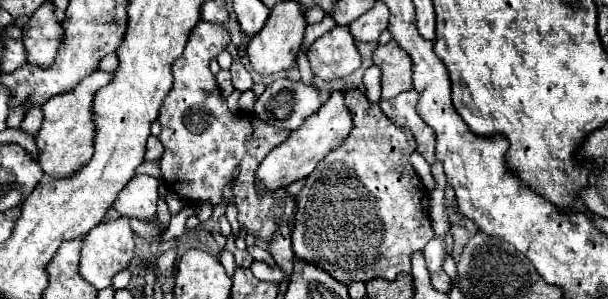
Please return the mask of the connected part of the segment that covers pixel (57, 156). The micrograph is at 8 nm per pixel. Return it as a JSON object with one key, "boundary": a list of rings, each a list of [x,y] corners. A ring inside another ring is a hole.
{"boundary":[[[94,70],[90,76],[86,76],[72,92],[52,96],[42,106],[44,122],[36,136],[36,144],[40,150],[40,166],[46,174],[52,176],[68,176],[82,168],[84,162],[88,162],[94,154],[94,138],[96,138],[96,122],[94,122],[94,96],[96,90],[108,84],[114,78],[114,72]]]}

